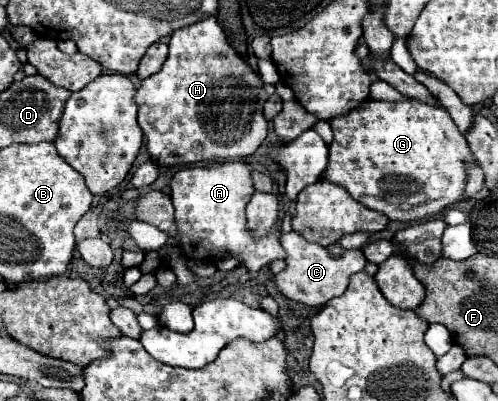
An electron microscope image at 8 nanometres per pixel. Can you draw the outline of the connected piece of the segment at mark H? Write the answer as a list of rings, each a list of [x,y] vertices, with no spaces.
[[[214,16],[176,30],[170,38],[170,54],[162,70],[142,80],[134,96],[138,104],[138,124],[148,140],[150,158],[160,166],[186,166],[200,160],[254,154],[268,134],[268,122],[262,116],[262,104],[268,100],[268,94],[262,84],[260,74],[256,74],[228,44]]]

